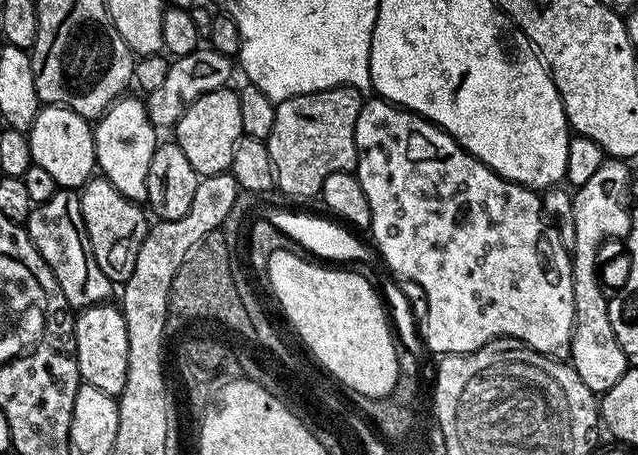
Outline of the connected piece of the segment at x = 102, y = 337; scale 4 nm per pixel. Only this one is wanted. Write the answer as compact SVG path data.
M113 304L88 306L76 315L73 323L77 367L84 385L99 388L99 392L119 396L127 384L127 324L125 316Z

